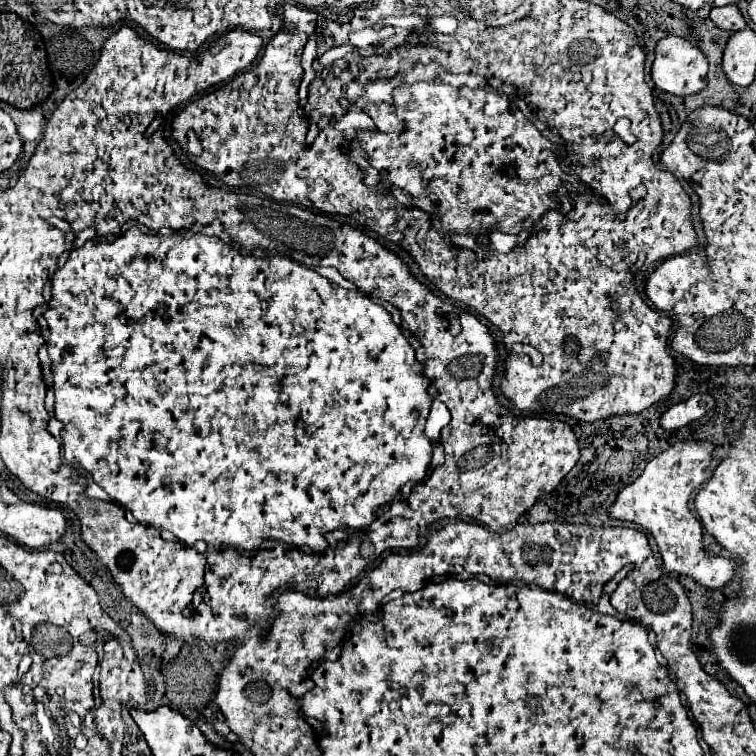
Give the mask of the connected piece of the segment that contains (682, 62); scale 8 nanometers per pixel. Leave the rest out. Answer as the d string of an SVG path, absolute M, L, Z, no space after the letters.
M668 35L658 41L656 59L652 65L652 79L658 89L662 89L670 95L688 97L688 95L700 93L706 87L706 75L708 75L708 61L702 55L702 51L698 47L694 47L690 41L676 37L676 35Z

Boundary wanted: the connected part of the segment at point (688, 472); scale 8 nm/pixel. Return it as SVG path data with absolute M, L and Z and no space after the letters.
M682 441L672 445L648 463L634 483L620 491L616 503L610 507L610 517L636 523L650 531L666 571L688 575L708 589L720 589L732 579L736 563L726 559L726 565L714 565L714 561L722 561L722 557L710 557L702 551L702 525L688 509L690 495L698 491L706 479L704 471L710 465L712 451L714 445L708 441Z

